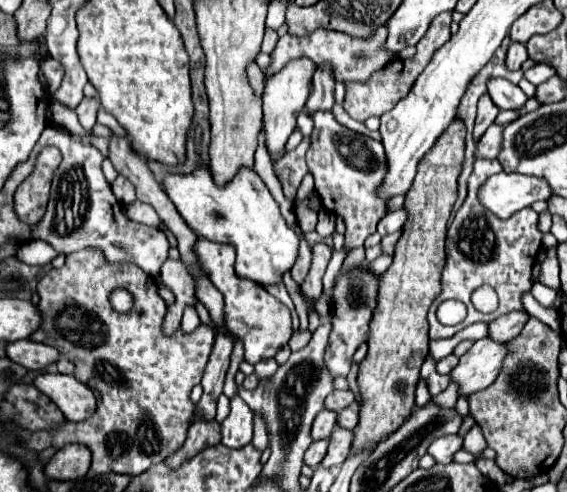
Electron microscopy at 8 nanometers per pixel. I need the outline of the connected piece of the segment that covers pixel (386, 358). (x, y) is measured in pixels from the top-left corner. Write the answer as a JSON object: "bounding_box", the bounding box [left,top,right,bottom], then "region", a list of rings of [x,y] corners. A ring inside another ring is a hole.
{"bounding_box":[353,116,465,450],"region":[[[457,116],[449,128],[437,138],[435,146],[423,156],[419,162],[419,170],[415,176],[415,182],[411,190],[405,194],[405,204],[403,208],[407,210],[407,220],[401,228],[401,238],[395,244],[393,252],[393,264],[383,272],[377,282],[379,282],[379,292],[377,292],[377,306],[371,318],[369,326],[369,352],[365,360],[359,364],[359,388],[361,388],[361,418],[355,432],[353,440],[353,450],[365,448],[369,444],[381,442],[389,434],[393,434],[411,414],[415,406],[415,386],[419,382],[419,372],[421,364],[425,362],[425,356],[429,352],[429,324],[427,324],[427,310],[441,292],[441,270],[445,264],[445,236],[447,236],[447,220],[453,208],[453,202],[457,200],[457,176],[461,174],[461,164],[463,164],[463,154],[465,154],[465,122]]]}

